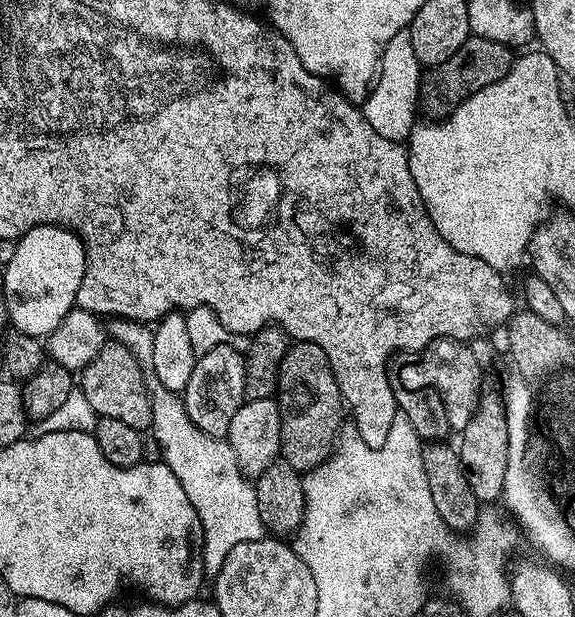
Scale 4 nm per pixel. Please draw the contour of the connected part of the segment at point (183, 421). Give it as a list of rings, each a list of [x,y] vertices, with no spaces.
[[[157,384],[152,387],[151,397],[153,400],[151,435],[153,434],[158,448],[161,449],[160,457],[165,465],[171,468],[171,472],[175,472],[175,480],[183,484],[183,492],[187,492],[187,500],[191,500],[191,508],[195,508],[199,516],[203,532],[203,544],[199,548],[203,559],[203,570],[206,575],[215,576],[219,573],[231,548],[263,537],[265,525],[257,511],[257,492],[254,483],[237,466],[235,452],[228,441],[212,438],[207,436],[207,432],[195,428],[195,424],[191,422],[191,416],[187,416],[184,401],[176,393],[165,390]]]

